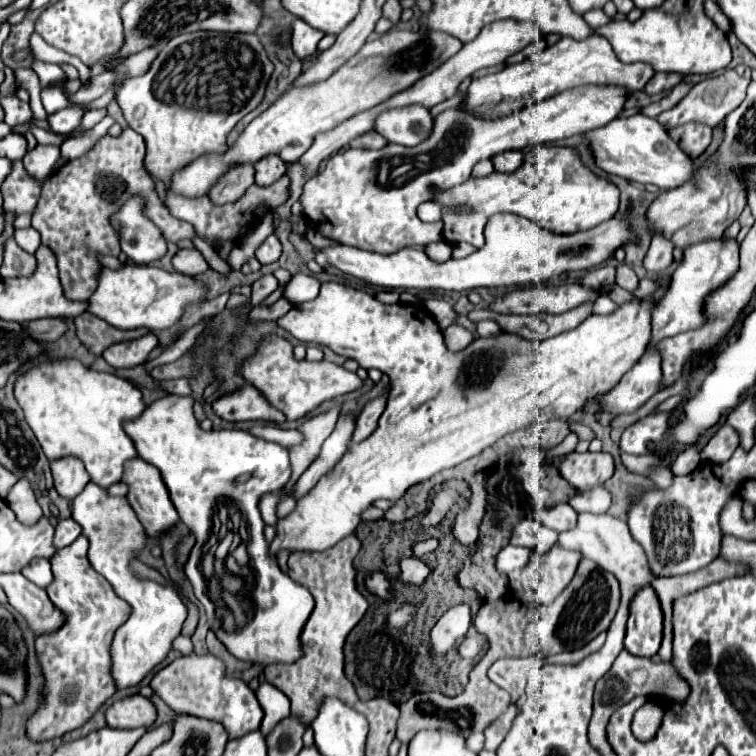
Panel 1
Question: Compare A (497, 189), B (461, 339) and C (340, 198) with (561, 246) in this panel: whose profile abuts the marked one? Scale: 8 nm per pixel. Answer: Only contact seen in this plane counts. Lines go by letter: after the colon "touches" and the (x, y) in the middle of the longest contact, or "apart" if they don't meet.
A: touches (537, 225)
B: apart
C: touches (378, 251)

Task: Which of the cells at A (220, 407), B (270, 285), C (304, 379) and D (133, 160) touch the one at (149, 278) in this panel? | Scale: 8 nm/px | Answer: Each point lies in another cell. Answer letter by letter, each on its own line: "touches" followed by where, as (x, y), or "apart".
A: apart
B: apart
C: apart
D: touches (97, 284)

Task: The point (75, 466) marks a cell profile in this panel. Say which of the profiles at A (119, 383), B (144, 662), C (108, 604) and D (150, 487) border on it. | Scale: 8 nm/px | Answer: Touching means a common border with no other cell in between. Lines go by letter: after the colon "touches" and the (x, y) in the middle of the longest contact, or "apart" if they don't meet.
A: touches (81, 463)
B: touches (80, 491)
C: apart
D: apart

